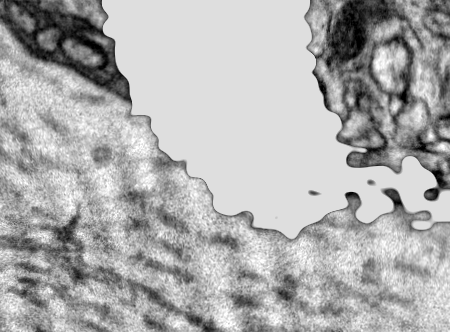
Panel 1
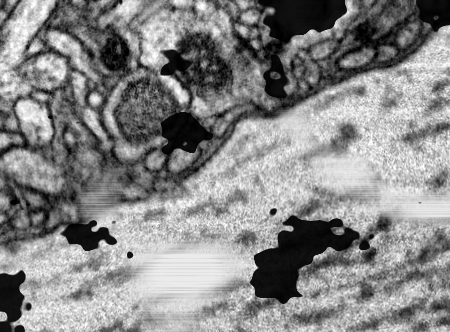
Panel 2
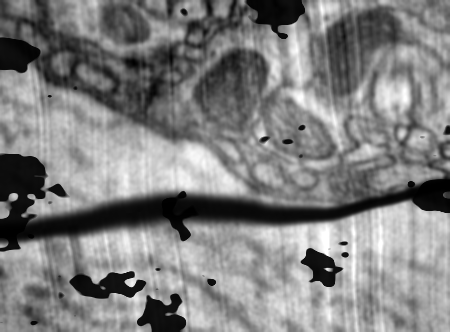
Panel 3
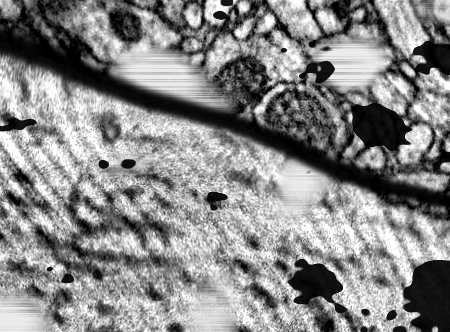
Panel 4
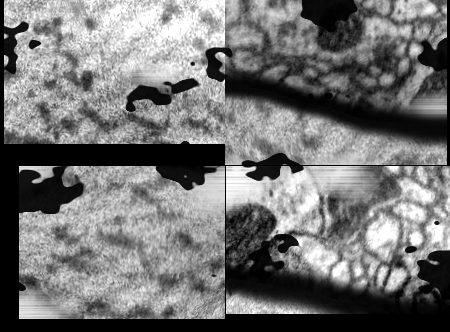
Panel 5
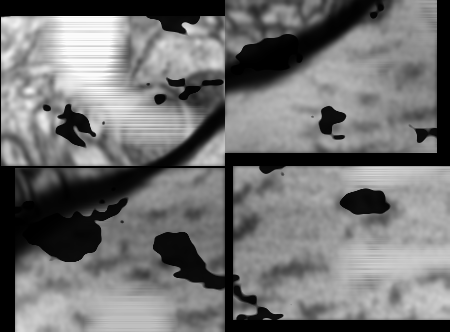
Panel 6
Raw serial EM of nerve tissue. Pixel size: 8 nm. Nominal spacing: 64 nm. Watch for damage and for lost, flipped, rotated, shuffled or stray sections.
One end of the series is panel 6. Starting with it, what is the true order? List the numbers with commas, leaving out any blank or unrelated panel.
6, 5, 3, 1, 4, 2

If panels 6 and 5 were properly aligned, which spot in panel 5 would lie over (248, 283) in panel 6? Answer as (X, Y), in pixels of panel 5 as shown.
(207, 110)

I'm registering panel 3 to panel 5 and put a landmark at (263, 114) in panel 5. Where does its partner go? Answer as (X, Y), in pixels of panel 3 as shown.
(51, 175)

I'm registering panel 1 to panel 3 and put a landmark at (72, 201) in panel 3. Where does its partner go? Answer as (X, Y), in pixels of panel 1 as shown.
(67, 176)

